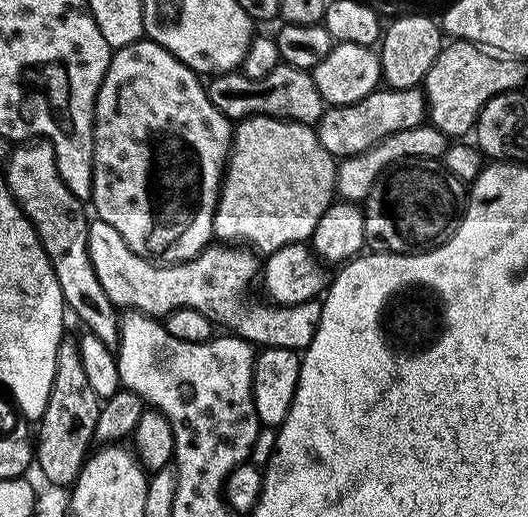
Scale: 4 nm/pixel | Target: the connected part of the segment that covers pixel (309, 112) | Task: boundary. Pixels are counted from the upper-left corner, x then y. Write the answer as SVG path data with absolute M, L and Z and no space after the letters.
M277 64L267 78L252 80L245 73L223 72L208 81L211 102L230 121L248 120L250 116L279 116L282 120L294 120L300 124L316 126L327 107L323 94L319 94L319 86L315 86L312 71L296 68L290 64Z

